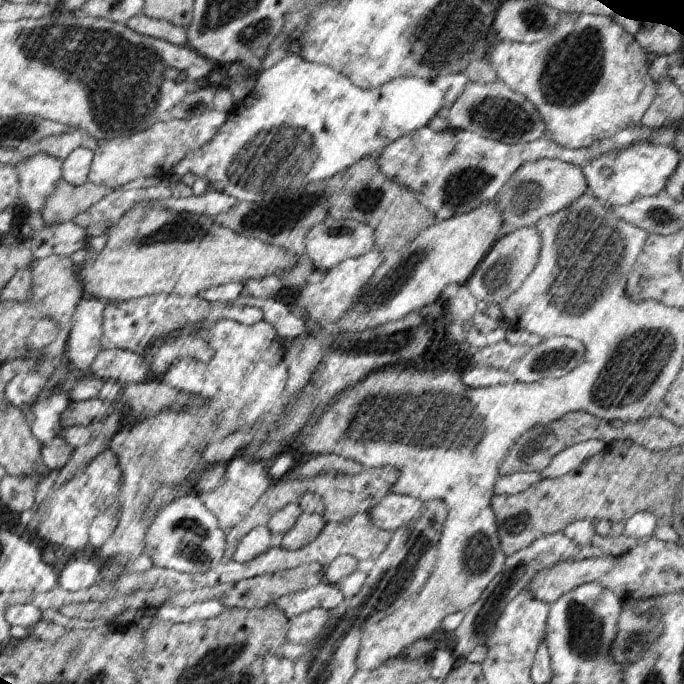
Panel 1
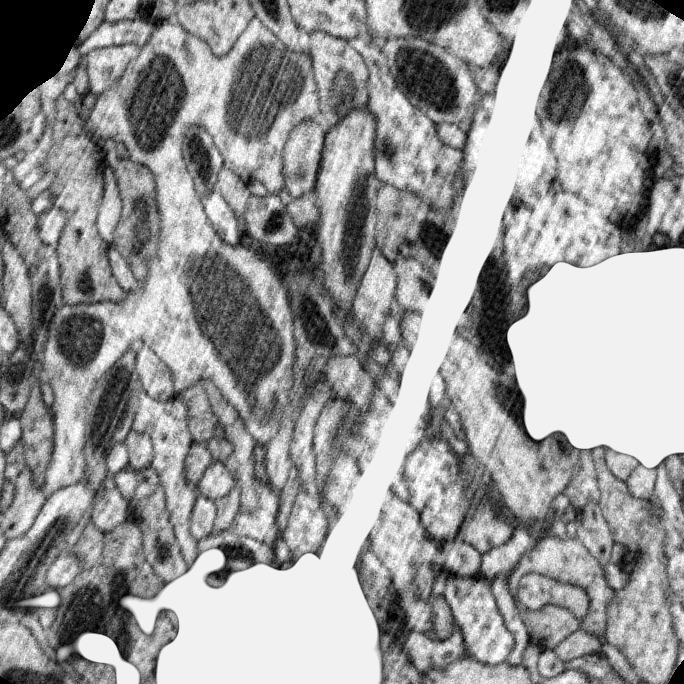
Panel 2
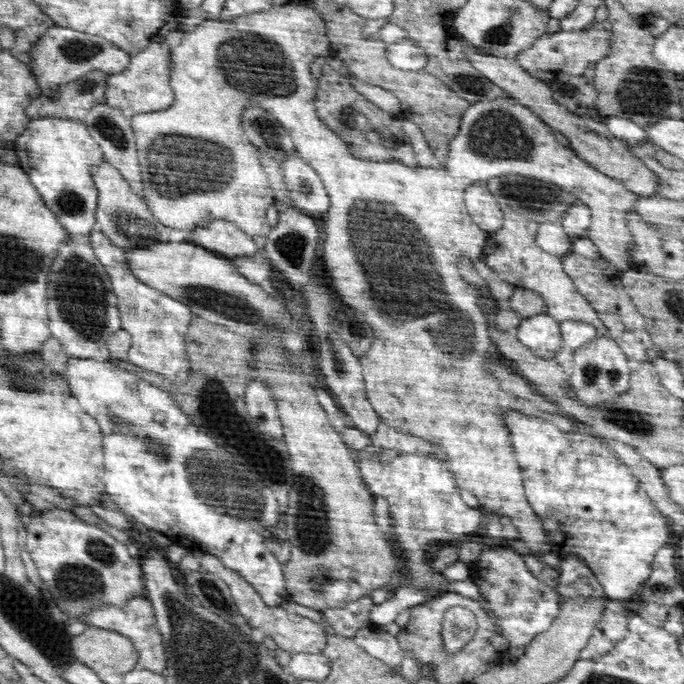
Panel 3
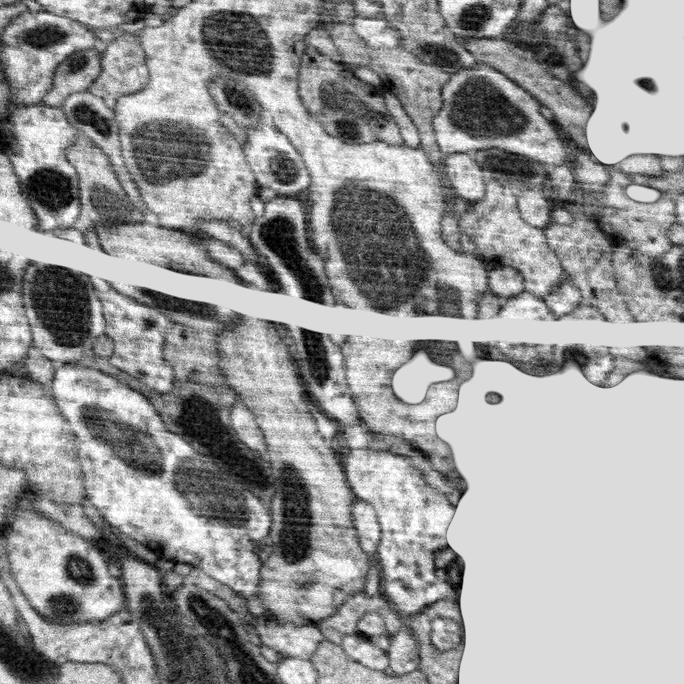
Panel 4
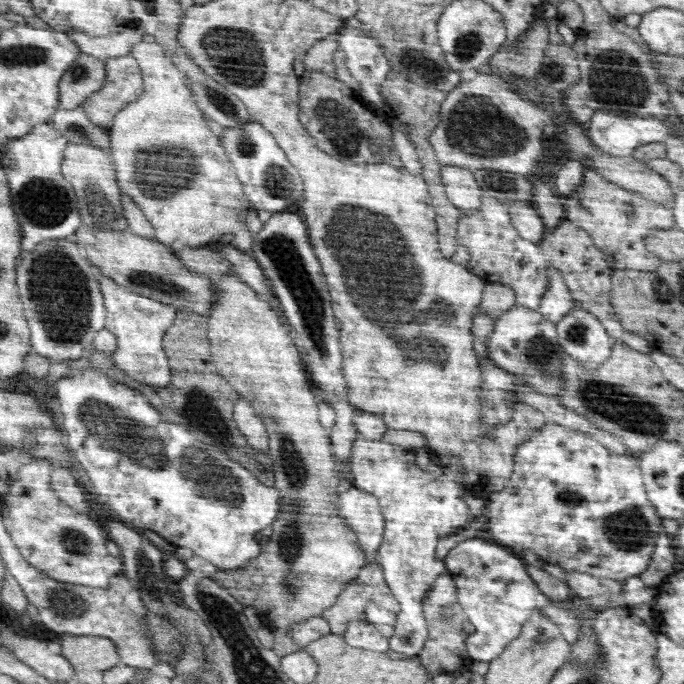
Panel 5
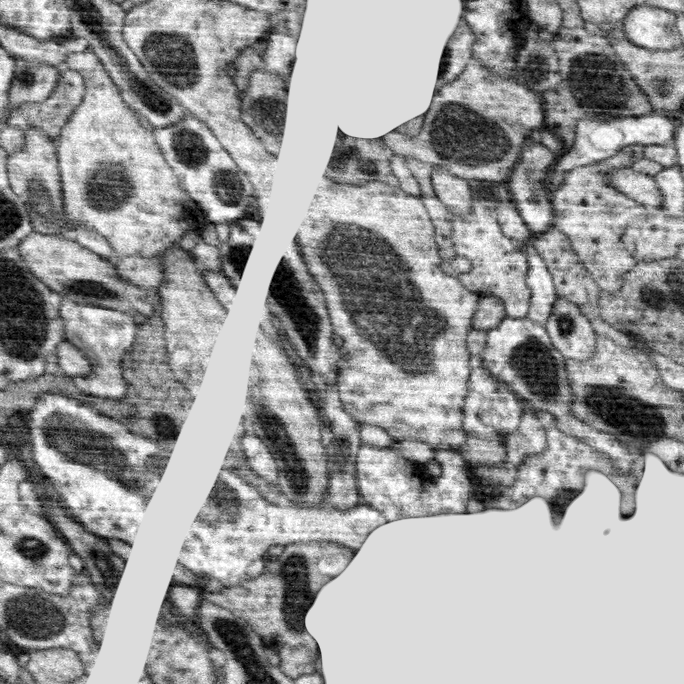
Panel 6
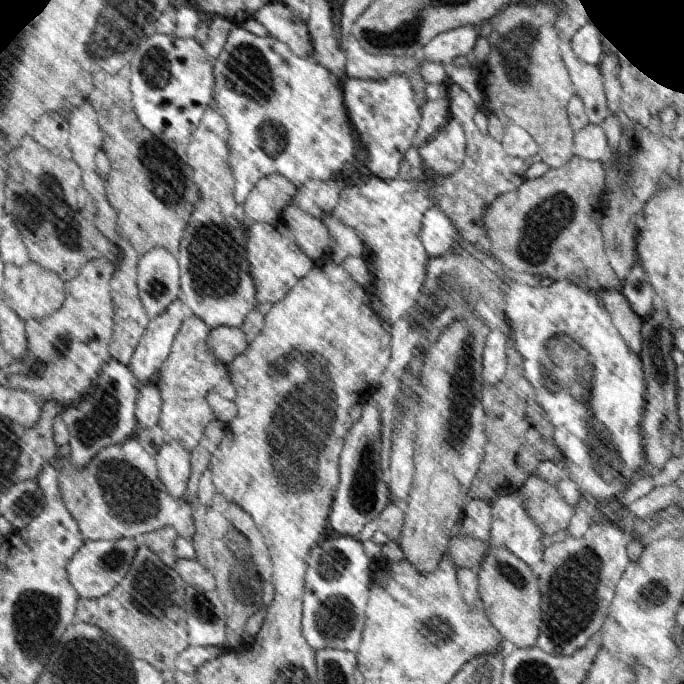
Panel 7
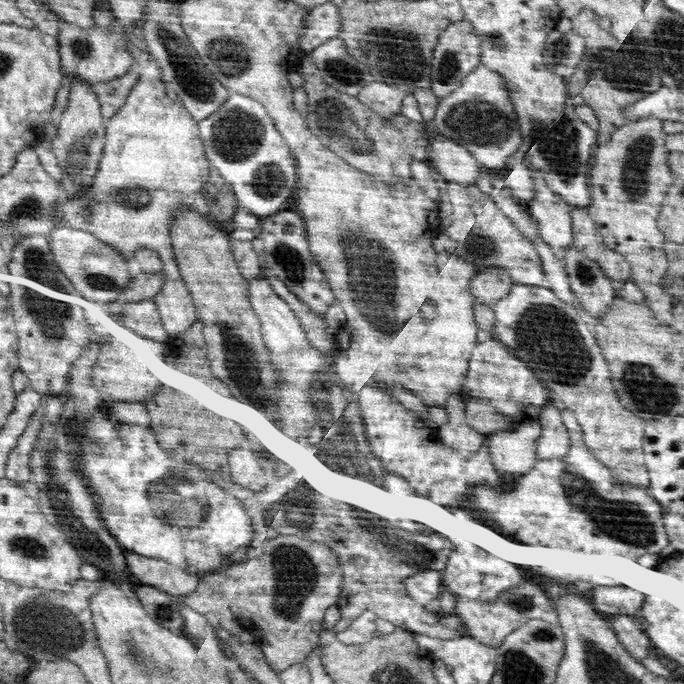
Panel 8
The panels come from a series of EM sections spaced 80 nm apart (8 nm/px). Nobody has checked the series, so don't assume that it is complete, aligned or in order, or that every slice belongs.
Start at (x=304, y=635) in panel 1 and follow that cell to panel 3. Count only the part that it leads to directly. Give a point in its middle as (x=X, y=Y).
(x=395, y=237)

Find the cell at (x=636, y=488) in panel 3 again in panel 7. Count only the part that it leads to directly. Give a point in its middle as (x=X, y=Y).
(x=284, y=113)

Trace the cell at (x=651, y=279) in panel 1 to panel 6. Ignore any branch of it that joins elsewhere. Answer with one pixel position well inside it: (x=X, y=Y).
(x=51, y=116)

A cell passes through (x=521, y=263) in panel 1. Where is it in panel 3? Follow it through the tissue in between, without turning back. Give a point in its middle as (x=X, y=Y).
(x=220, y=237)

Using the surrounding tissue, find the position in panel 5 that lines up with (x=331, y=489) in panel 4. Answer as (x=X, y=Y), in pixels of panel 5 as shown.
(x=332, y=479)

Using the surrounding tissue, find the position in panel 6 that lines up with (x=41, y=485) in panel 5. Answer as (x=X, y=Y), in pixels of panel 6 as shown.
(x=8, y=501)

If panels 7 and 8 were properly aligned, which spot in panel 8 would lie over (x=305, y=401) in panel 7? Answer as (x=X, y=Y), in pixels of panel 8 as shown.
(x=387, y=297)

